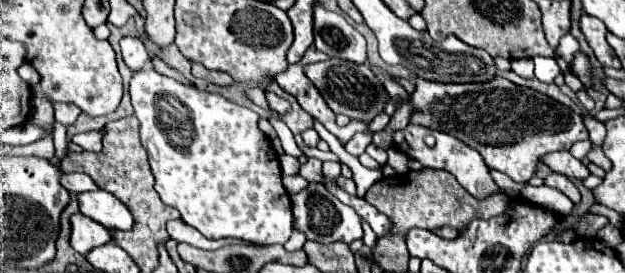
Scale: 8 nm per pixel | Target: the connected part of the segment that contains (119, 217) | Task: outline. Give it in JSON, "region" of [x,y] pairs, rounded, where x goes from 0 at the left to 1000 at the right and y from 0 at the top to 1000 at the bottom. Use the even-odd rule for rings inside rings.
{"region":[[[163,692],[128,707],[128,780],[150,802],[154,817],[166,824],[176,846],[208,846],[214,832],[214,802],[208,766],[195,751],[179,707]]]}

